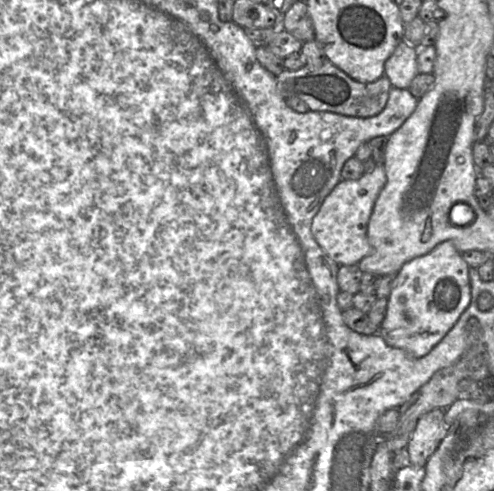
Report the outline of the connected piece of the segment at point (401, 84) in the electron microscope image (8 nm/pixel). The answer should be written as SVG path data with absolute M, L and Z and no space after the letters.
M403 39L384 63L384 76L393 87L408 89L417 70L417 47Z

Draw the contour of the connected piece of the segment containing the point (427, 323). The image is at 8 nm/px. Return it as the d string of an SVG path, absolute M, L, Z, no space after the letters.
M452 241L406 262L396 273L386 315L378 334L394 348L420 358L428 354L453 328L471 302L470 266Z

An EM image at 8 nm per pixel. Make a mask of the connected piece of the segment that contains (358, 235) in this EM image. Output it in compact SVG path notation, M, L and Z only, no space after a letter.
M382 163L354 180L341 180L324 199L311 232L325 253L340 266L358 264L371 252L367 231L375 203L387 182Z

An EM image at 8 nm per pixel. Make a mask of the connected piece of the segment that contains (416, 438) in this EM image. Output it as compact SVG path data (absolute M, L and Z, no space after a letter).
M436 408L422 416L406 446L407 463L425 466L446 434L445 410Z

